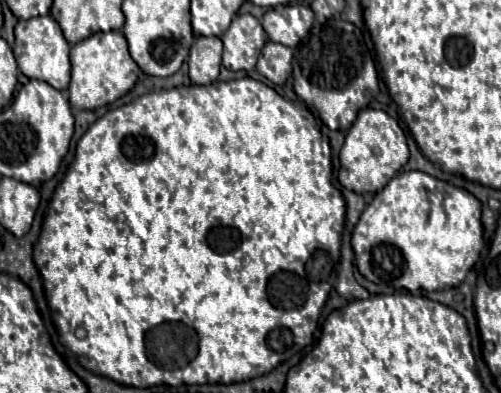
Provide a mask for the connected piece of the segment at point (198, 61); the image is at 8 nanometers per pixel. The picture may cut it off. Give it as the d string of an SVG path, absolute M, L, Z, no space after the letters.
M197 37L189 55L189 77L197 85L213 83L219 77L223 43L219 37Z

